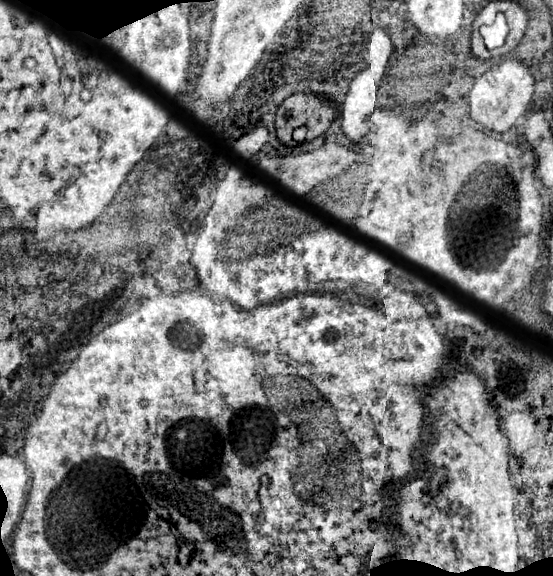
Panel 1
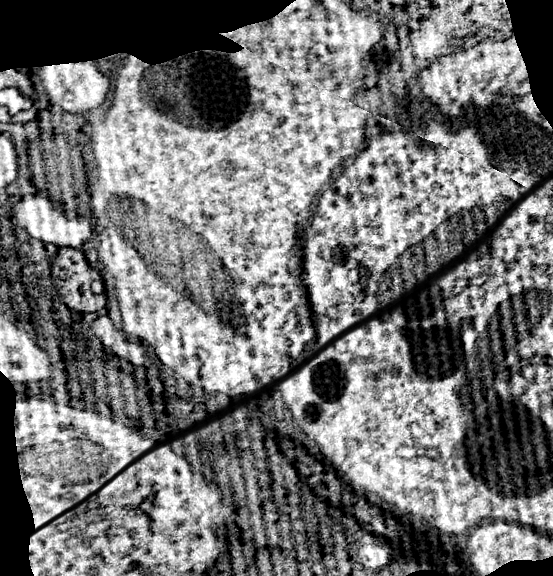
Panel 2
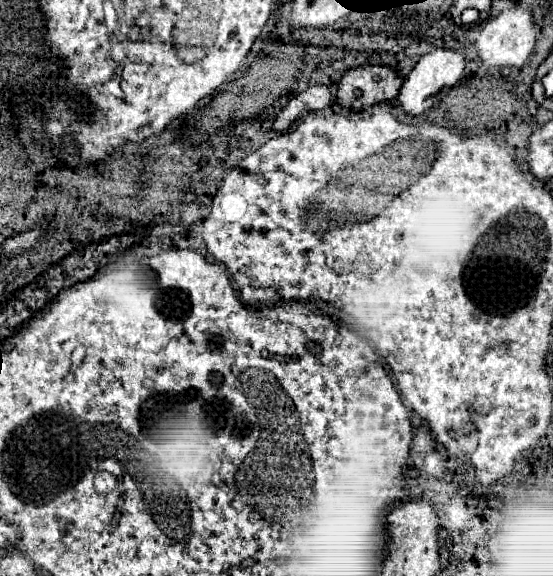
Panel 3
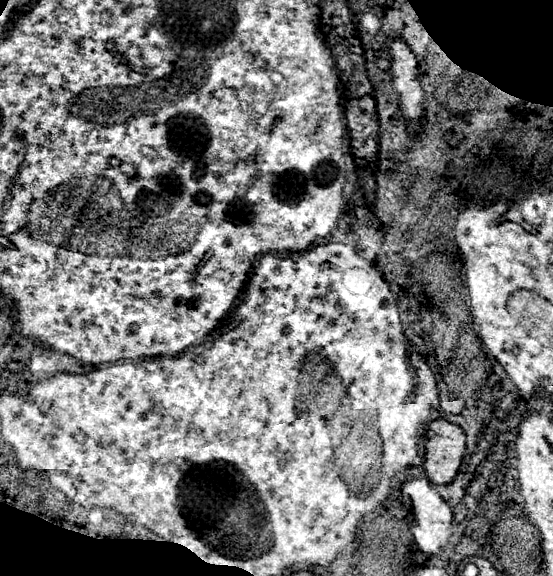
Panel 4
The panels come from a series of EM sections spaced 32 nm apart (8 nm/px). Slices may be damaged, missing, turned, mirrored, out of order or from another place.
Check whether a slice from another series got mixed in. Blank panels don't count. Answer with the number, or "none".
none

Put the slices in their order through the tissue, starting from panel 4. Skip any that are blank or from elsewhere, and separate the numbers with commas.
4, 3, 2, 1

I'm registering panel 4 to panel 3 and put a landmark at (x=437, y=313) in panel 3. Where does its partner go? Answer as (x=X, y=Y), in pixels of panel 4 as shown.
(x=180, y=428)

